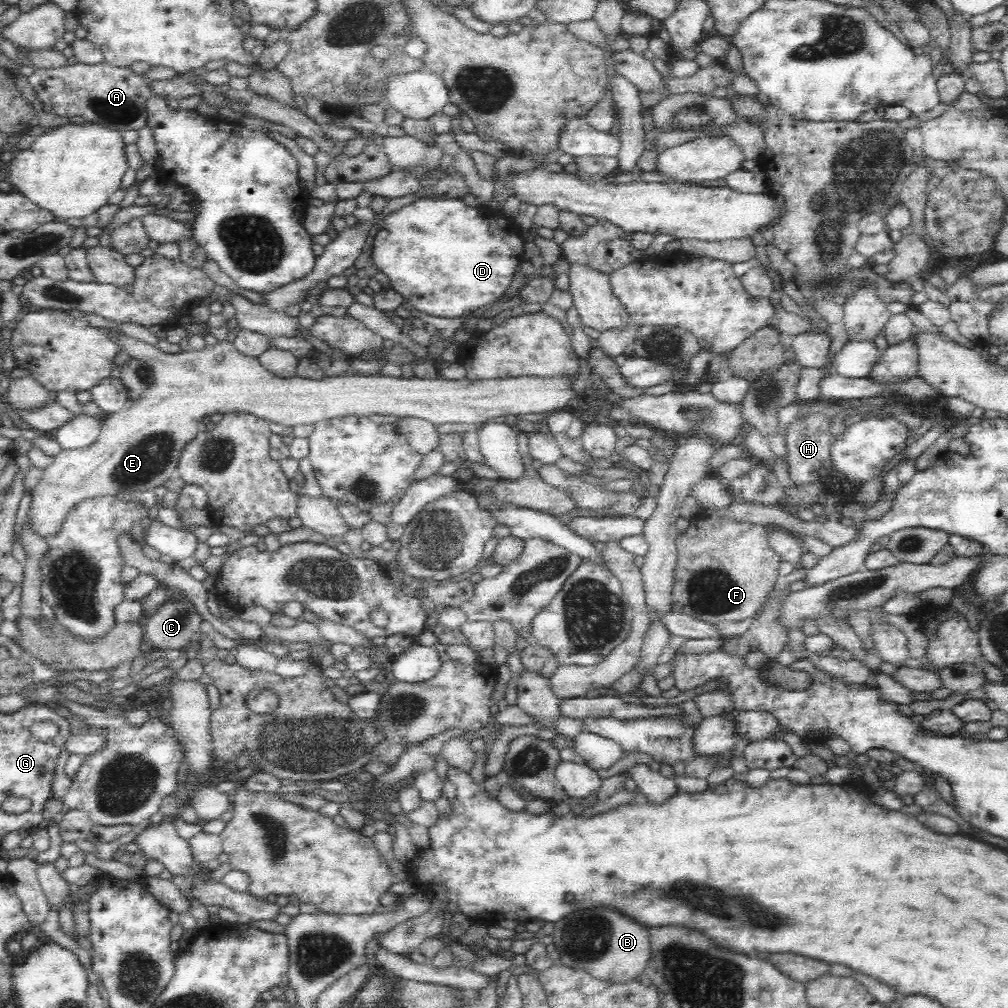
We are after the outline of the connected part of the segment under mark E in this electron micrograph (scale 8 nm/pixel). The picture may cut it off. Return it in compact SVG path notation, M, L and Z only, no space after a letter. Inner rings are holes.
M106 329L105 332L111 334L111 338L119 344L121 350L126 352L128 356L132 358L137 358L148 362L148 364L153 368L154 378L147 388L146 392L140 396L140 400L136 402L131 402L124 410L119 410L115 413L110 413L108 418L102 422L101 431L96 437L96 440L86 448L64 450L62 449L59 454L53 456L50 465L43 469L43 473L39 479L37 485L31 491L31 505L26 515L30 527L34 529L34 533L38 533L40 536L46 538L48 535L53 535L55 532L60 530L62 521L64 517L71 512L71 510L86 498L96 498L102 496L115 496L120 494L120 492L128 492L128 494L134 494L135 492L146 492L153 491L154 488L162 486L164 482L172 480L172 478L180 478L179 470L177 469L178 460L180 460L180 454L184 450L184 446L188 442L194 440L196 434L198 434L200 428L202 427L202 420L204 416L210 416L211 414L226 414L226 413L248 413L261 418L262 420L269 421L270 423L275 423L281 425L283 428L286 426L298 426L300 424L313 424L323 421L324 419L332 418L344 418L345 416L358 416L358 417L369 417L373 414L384 414L384 416L398 416L399 418L404 417L416 417L422 420L427 420L434 424L434 426L440 426L440 424L483 424L486 421L503 419L508 414L512 416L520 416L520 414L546 414L546 412L556 412L562 411L564 406L568 406L572 400L576 397L576 392L572 385L575 380L570 377L570 375L562 375L561 377L508 377L508 378L497 378L488 379L486 381L481 380L468 380L466 377L460 380L448 380L443 377L437 376L435 379L422 379L418 377L410 377L405 379L402 377L392 377L383 375L353 375L347 373L344 375L336 375L333 377L324 377L322 380L312 380L309 378L302 378L294 375L292 378L278 378L276 375L268 372L261 364L257 358L249 357L248 355L242 354L239 350L236 350L234 343L229 341L218 341L216 344L205 346L201 350L185 350L180 351L178 354L164 353L158 349L156 345L148 344L142 342L132 336L128 336L120 331L115 331L112 329Z

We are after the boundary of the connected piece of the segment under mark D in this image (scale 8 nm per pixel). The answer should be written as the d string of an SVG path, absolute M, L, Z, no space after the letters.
M419 199L390 213L385 218L383 228L374 236L374 246L370 249L370 252L372 252L370 259L374 261L378 271L382 271L388 276L392 289L399 292L404 300L408 301L416 310L432 316L440 316L440 318L460 318L470 312L479 310L484 305L494 303L504 295L504 292L510 288L514 272L522 262L525 243L526 240L524 236L520 236L520 232L517 232L514 221L502 211L484 206L468 206L460 199Z

